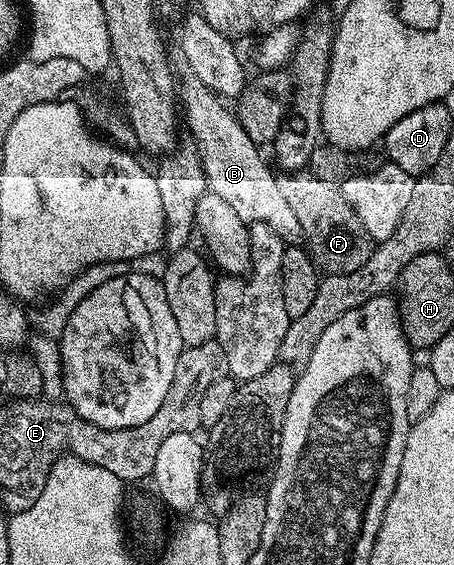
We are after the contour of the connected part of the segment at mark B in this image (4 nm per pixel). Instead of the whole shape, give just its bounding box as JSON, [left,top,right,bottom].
[178,73,301,244]

